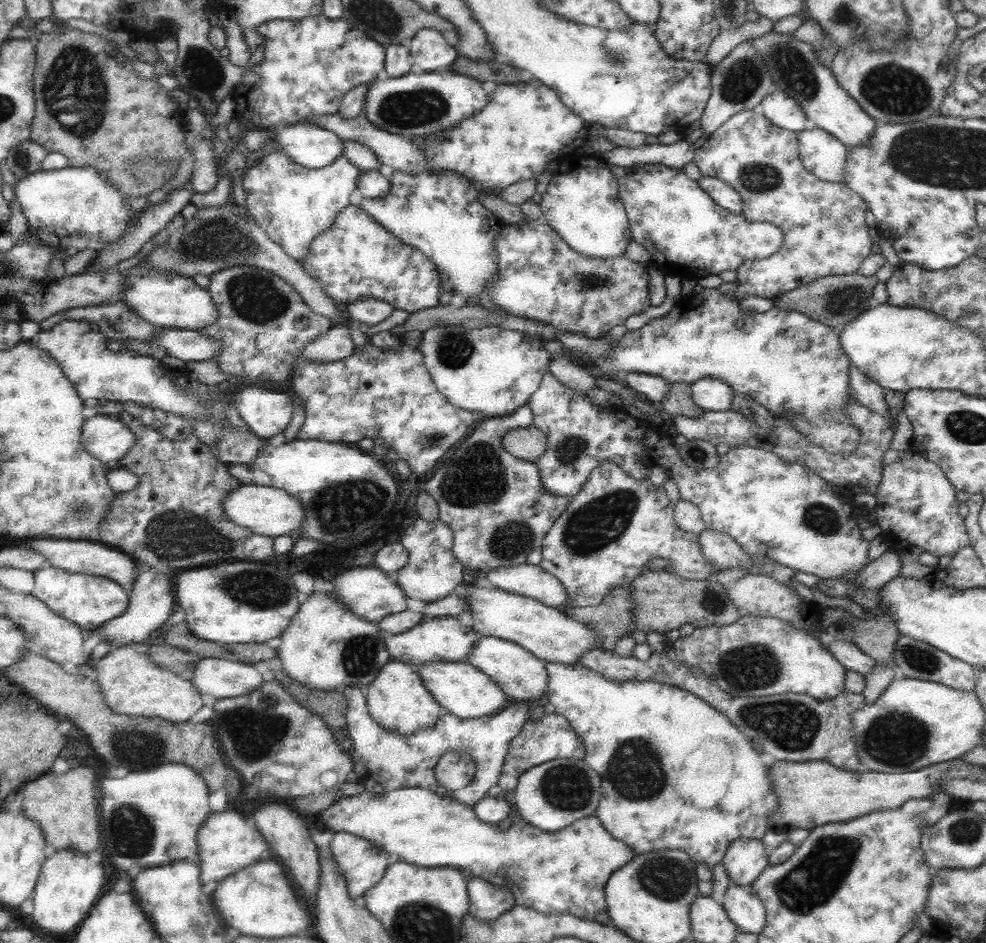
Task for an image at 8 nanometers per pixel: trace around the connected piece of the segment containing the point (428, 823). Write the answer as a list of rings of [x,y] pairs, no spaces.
[[[399,788],[385,794],[363,790],[361,794],[349,798],[345,796],[337,804],[319,812],[319,822],[327,828],[327,832],[347,832],[369,840],[387,854],[389,866],[405,862],[417,868],[469,870],[473,878],[487,880],[495,886],[507,886],[509,892],[515,894],[515,906],[531,908],[543,914],[569,914],[591,922],[597,912],[605,910],[605,882],[633,856],[633,852],[621,840],[615,840],[595,816],[575,820],[571,826],[557,832],[543,832],[531,824],[519,824],[515,820],[509,830],[501,832],[497,826],[481,822],[473,808],[467,808],[447,796],[441,798],[425,788]]]

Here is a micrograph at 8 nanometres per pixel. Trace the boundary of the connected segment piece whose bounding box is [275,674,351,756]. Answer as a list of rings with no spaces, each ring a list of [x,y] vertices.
[[[279,674],[275,678],[283,686],[283,690],[289,692],[289,696],[293,700],[297,700],[309,712],[313,712],[313,714],[321,716],[321,720],[325,720],[325,724],[329,726],[329,732],[331,732],[333,740],[337,742],[337,746],[341,748],[341,752],[351,756],[351,742],[347,736],[347,726],[345,726],[345,712],[347,712],[345,696],[341,692],[333,692],[333,690],[325,692],[325,690],[307,688],[303,684],[297,684],[295,680],[289,680],[287,674]]]

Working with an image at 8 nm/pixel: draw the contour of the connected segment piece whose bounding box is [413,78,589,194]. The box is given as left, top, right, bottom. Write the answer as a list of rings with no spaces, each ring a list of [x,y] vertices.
[[[529,80],[521,84],[497,84],[483,110],[455,128],[423,138],[413,138],[427,158],[429,170],[457,172],[475,182],[483,192],[499,192],[523,180],[535,180],[549,162],[563,156],[565,150],[579,148],[589,126],[575,116],[545,84]]]

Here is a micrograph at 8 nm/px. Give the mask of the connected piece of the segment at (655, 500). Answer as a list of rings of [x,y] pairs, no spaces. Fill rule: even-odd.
[[[603,462],[589,476],[583,488],[569,500],[561,516],[551,524],[541,540],[539,568],[555,576],[567,590],[567,604],[573,608],[595,608],[615,588],[631,584],[653,558],[669,560],[667,572],[683,580],[711,580],[713,566],[705,560],[699,546],[699,536],[685,534],[675,524],[675,504],[669,502],[663,486],[653,486],[647,478],[635,480],[613,462]]]

